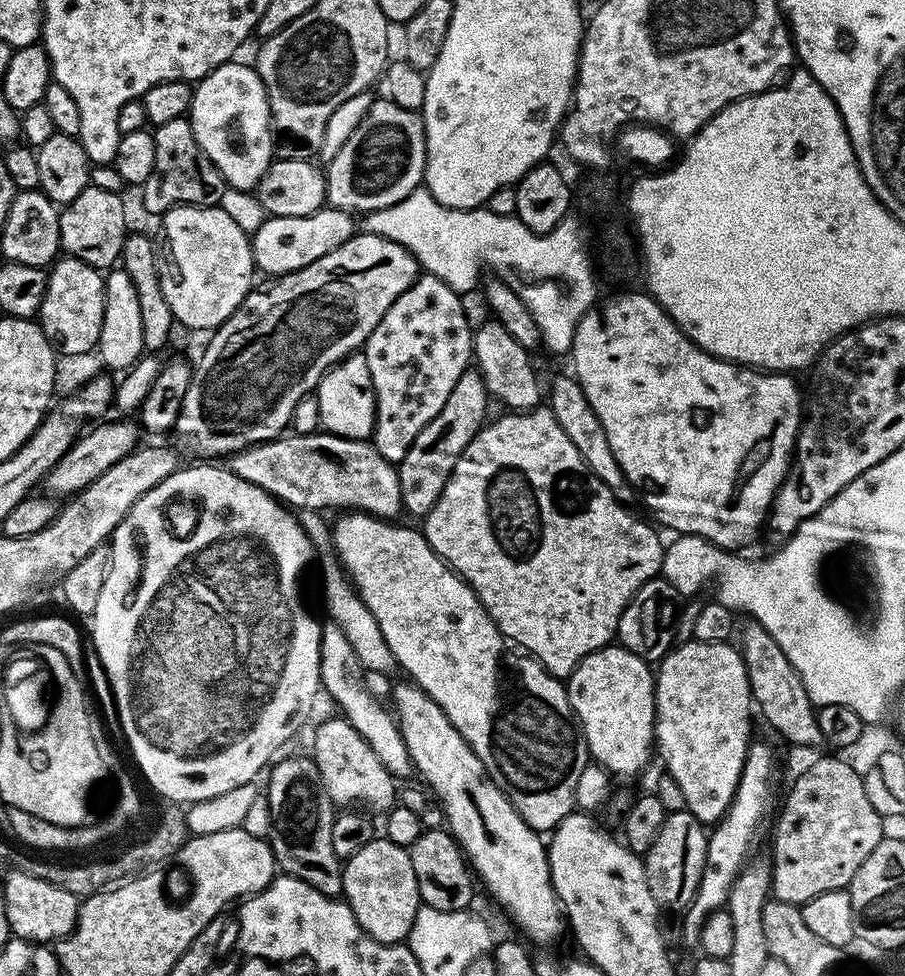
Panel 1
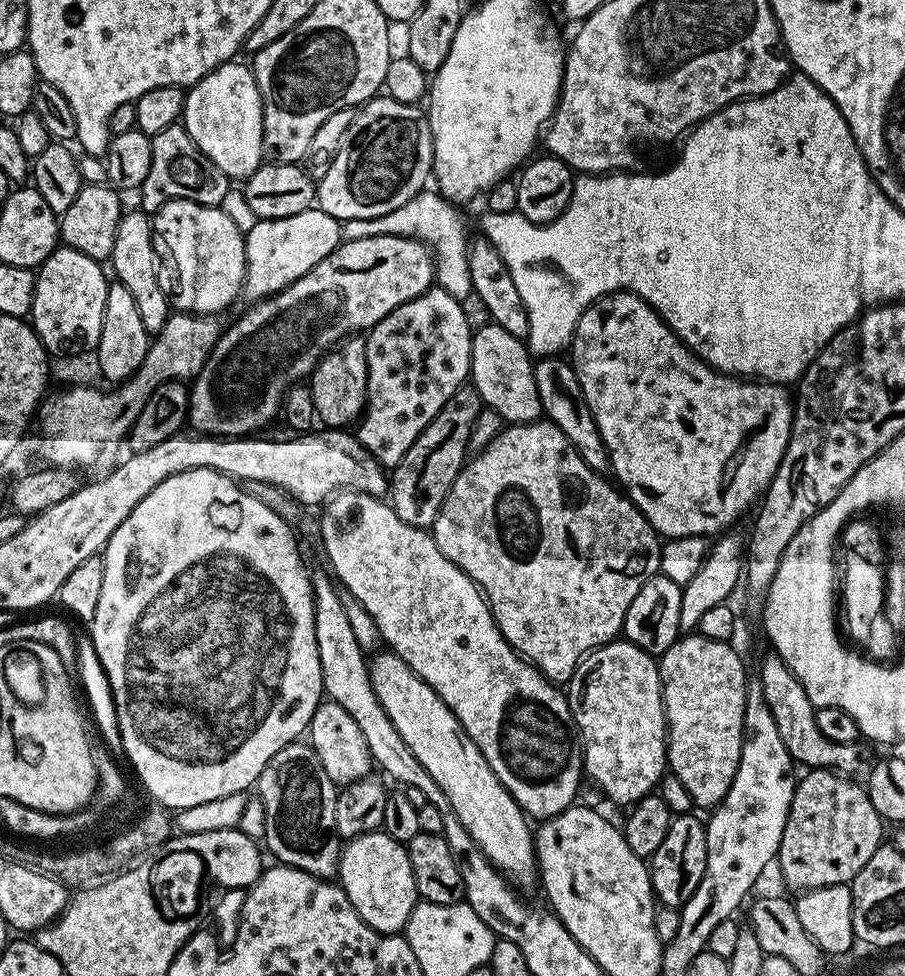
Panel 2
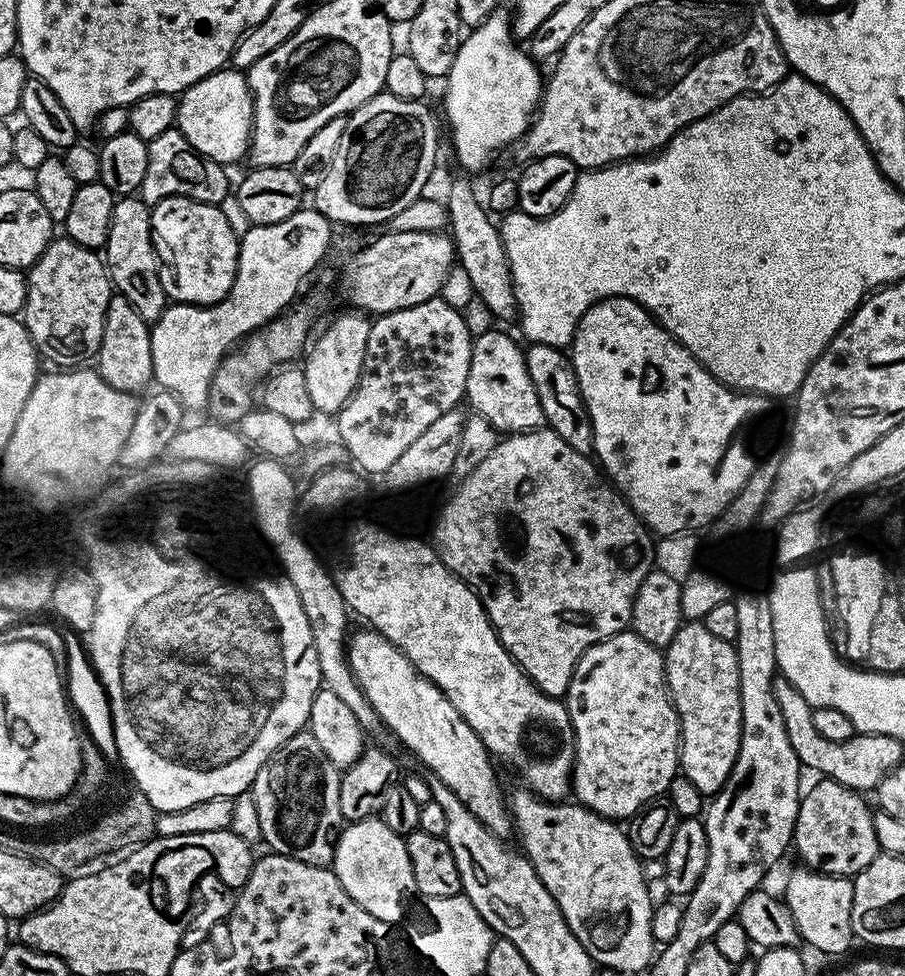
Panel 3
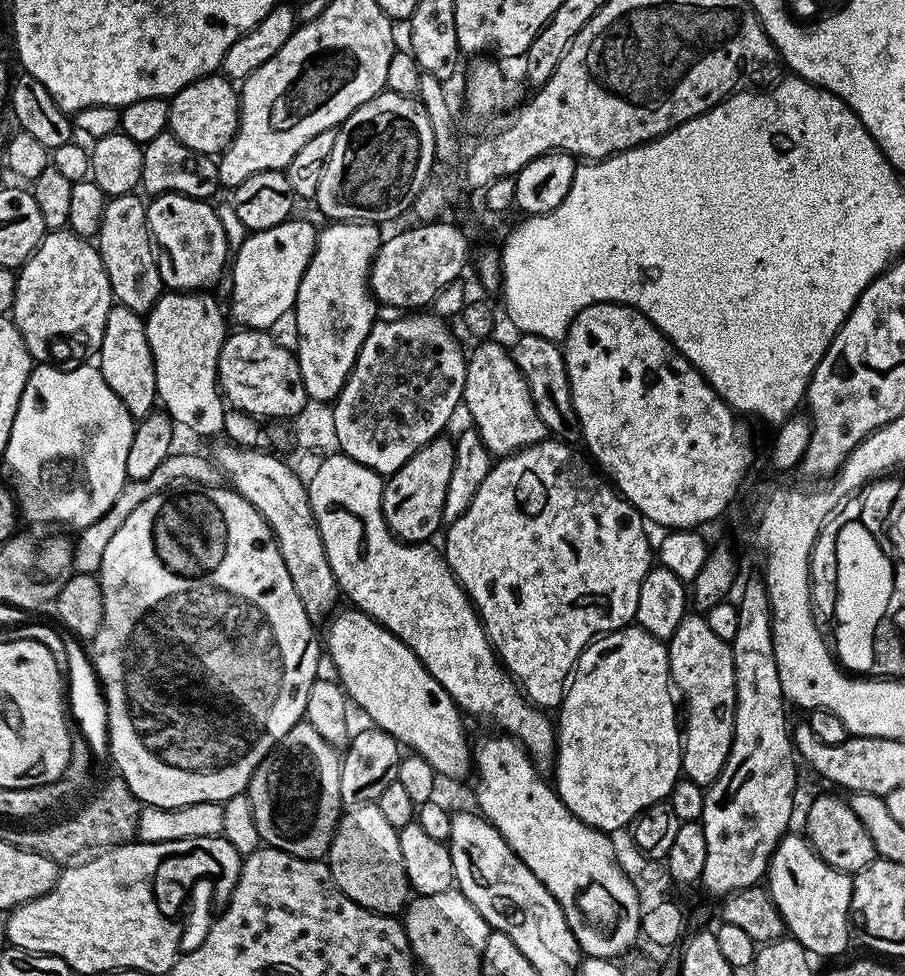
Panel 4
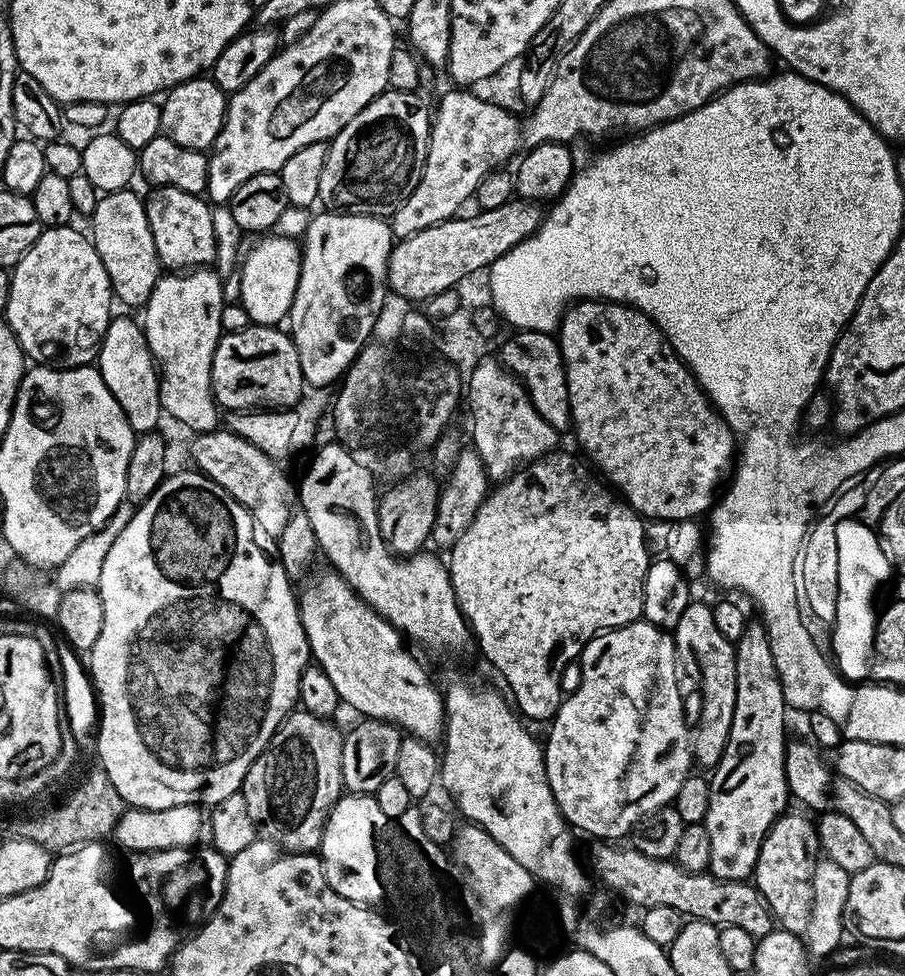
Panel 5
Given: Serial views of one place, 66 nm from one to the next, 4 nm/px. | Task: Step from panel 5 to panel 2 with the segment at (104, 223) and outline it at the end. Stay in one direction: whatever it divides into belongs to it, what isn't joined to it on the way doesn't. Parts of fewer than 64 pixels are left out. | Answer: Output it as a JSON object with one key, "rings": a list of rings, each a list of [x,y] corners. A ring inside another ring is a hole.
{"rings":[[[143,210],[125,211],[121,215],[114,238],[114,250],[110,257],[110,265],[116,271],[115,279],[134,297],[138,306],[138,315],[142,317],[142,326],[149,334],[162,330],[170,315],[168,296],[158,282],[160,262],[156,258],[156,247],[152,241],[152,221],[149,213]]]}

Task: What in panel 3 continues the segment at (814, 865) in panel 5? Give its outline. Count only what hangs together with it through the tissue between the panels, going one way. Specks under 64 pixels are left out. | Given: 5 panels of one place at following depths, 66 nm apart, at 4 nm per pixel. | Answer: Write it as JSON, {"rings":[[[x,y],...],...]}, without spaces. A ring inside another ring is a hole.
{"rings":[[[803,866],[788,876],[784,884],[782,899],[787,904],[790,914],[800,932],[801,941],[828,956],[840,956],[851,944],[852,907],[854,890],[852,880],[846,876],[825,876],[822,872],[813,872]]]}

